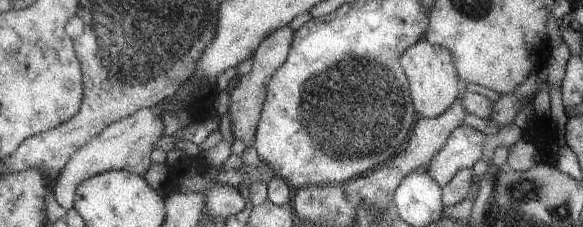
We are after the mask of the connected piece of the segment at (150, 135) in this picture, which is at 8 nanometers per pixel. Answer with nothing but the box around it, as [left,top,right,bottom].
[53,107,166,210]

